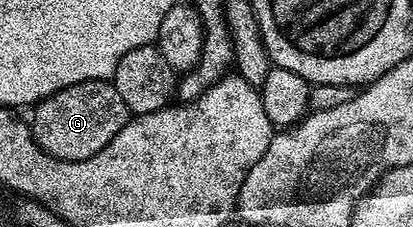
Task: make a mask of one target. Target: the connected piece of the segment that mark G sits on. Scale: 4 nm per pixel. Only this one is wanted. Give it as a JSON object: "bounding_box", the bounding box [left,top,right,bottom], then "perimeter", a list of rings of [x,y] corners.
{"bounding_box":[31,79,131,161],"perimeter":[[[92,79],[79,85],[71,85],[42,99],[36,104],[33,113],[31,130],[35,142],[47,154],[67,161],[83,161],[87,157],[95,157],[95,153],[107,146],[111,137],[115,137],[115,133],[119,133],[119,129],[123,129],[123,125],[131,118],[131,112],[112,82],[104,79]]]}

